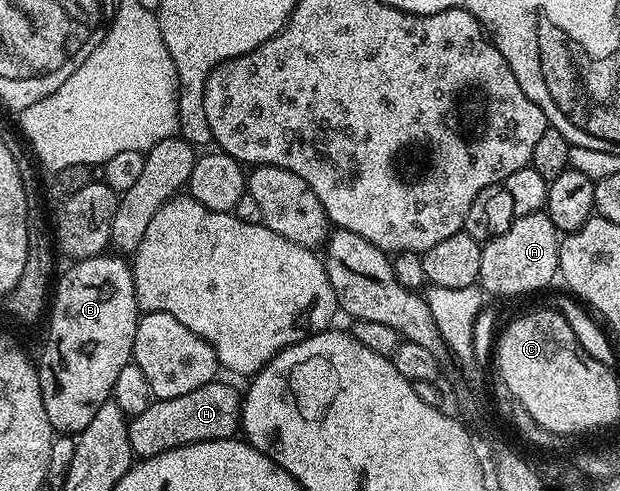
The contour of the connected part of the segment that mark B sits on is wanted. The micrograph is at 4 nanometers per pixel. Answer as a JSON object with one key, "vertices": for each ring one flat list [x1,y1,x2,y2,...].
{"vertices":[[108,256,72,261,69,269,59,274,50,297,48,338,44,341,44,354,40,361,38,357,38,372,46,419,50,419,53,430,60,435,79,435,88,426,90,419,94,419,98,412,98,407,111,398,118,371,122,371,122,367,129,365,132,360,134,331,138,320,134,279,129,262,123,256]]}

